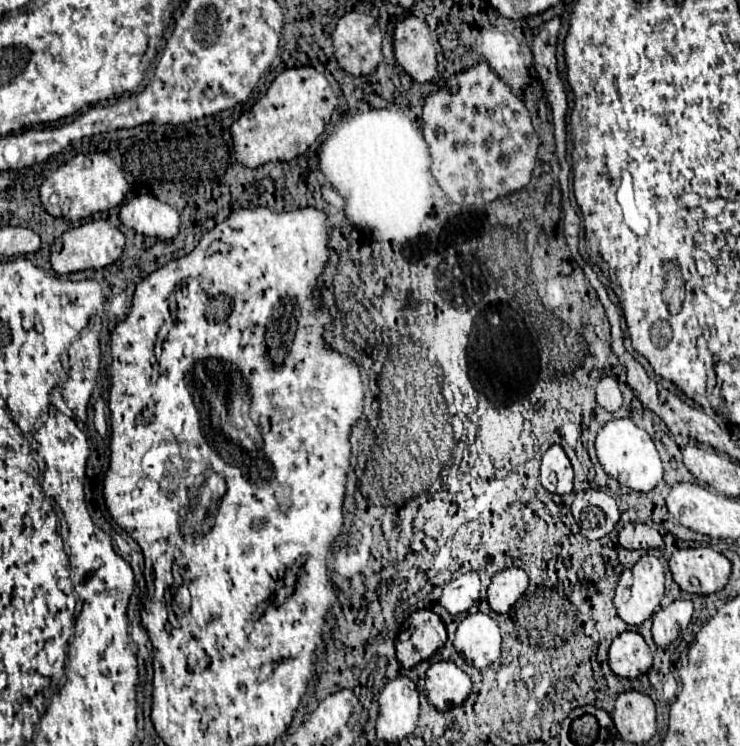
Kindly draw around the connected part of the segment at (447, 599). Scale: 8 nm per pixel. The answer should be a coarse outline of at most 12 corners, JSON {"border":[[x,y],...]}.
{"border":[[478,573],[444,587],[440,605],[450,615],[466,613],[480,593]]}

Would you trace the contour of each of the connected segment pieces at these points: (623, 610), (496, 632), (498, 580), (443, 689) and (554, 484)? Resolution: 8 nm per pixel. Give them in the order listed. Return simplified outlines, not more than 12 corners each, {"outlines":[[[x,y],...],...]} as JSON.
{"outlines":[[[642,555],[618,581],[618,617],[636,627],[664,597],[664,567]],[[468,615],[456,629],[460,657],[484,669],[500,657],[490,615]],[[518,567],[494,573],[488,605],[496,613],[508,609],[528,587]],[[452,661],[432,663],[428,703],[448,711],[470,693],[470,677]],[[552,445],[540,467],[540,483],[556,495],[572,493],[572,465]]]}

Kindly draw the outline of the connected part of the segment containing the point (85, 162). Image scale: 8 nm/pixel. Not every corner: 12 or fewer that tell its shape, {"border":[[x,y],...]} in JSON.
{"border":[[80,153],[42,183],[52,217],[120,205],[128,183],[106,153]]}

